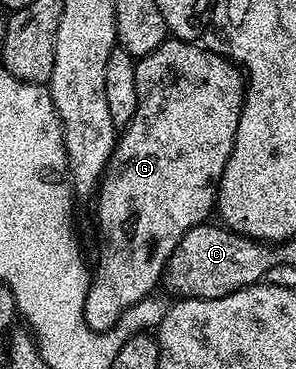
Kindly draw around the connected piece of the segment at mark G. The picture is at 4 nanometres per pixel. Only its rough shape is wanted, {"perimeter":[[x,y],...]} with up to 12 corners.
{"perimeter":[[168,37],[99,183],[86,320],[160,285],[217,206],[245,74]]}

